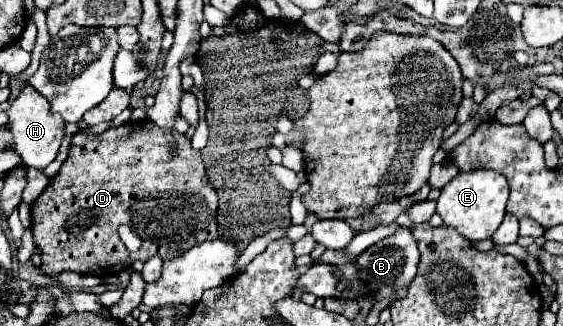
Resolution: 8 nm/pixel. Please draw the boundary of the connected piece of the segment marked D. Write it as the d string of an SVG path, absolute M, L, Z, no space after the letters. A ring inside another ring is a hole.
M149 119L127 121L119 127L109 127L99 135L77 133L59 173L31 205L31 233L43 257L39 269L47 277L75 271L105 279L131 267L137 259L147 261L155 255L173 259L203 241L217 239L217 193L207 181L201 153L191 147L185 135L175 135L175 141L177 155L171 155L171 143L167 141L165 131ZM123 223L131 225L143 239L143 247L137 253L127 251L117 235L117 227Z

